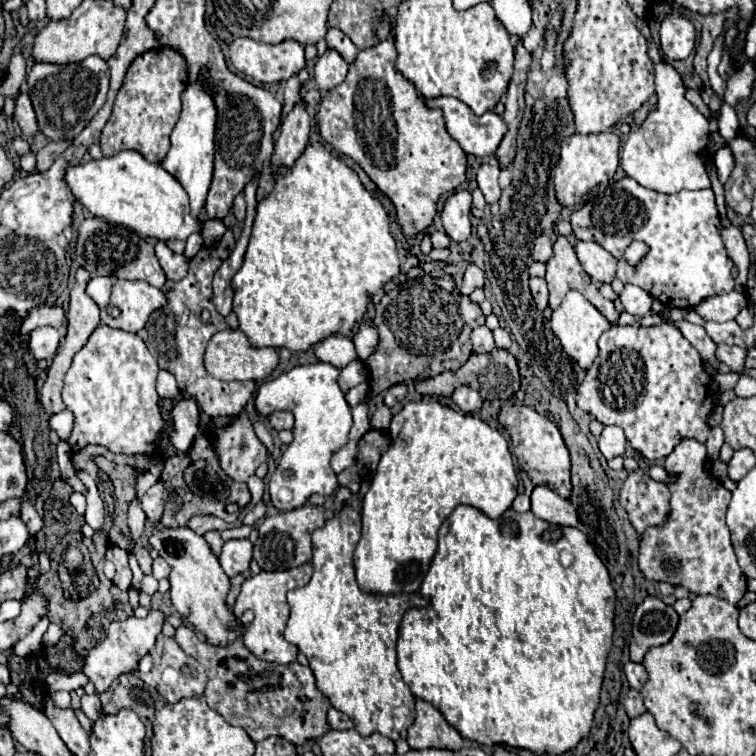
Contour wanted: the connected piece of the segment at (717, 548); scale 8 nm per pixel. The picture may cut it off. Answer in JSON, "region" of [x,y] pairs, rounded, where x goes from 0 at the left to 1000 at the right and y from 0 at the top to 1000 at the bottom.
{"region":[[[902,582],[881,606],[878,619],[892,630],[881,638],[889,653],[886,680],[878,693],[860,696],[847,709],[844,749],[857,767],[905,775],[918,786],[942,786],[976,802],[987,783],[987,762],[974,743],[966,701],[958,690],[968,653],[939,627],[934,606],[934,590],[921,582]]]}

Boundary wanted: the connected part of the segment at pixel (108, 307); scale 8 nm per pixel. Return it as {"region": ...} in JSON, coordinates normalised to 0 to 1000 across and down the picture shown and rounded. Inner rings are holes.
{"region":[[[124,365],[124,368],[119,368],[114,386],[130,402],[130,407],[135,413],[132,415],[135,429],[153,434],[153,437],[167,437],[167,439],[188,437],[193,431],[198,415],[220,402],[220,392],[209,381],[198,378],[196,373],[185,373],[185,370],[172,373],[172,370],[159,370],[153,365],[140,365],[140,368]]]}

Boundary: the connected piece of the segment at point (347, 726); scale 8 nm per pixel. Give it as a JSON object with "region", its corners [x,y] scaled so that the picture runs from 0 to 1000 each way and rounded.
{"region":[[[444,937],[434,939],[434,958],[442,966],[466,966],[468,963],[468,955],[458,944],[452,944],[450,939],[444,939]]]}

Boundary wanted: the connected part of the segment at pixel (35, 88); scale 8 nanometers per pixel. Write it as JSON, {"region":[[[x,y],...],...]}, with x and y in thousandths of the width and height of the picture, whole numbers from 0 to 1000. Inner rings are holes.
{"region":[[[116,74],[114,79],[98,85],[48,82],[37,95],[37,114],[53,172],[66,185],[95,185],[140,135],[143,106],[146,90],[132,74]]]}

